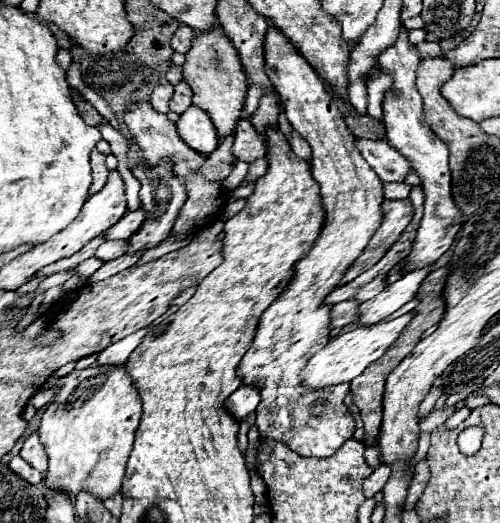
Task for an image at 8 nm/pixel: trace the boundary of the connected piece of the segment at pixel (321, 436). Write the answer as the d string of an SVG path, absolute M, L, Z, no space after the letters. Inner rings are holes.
M272 23L268 25L266 37L264 37L264 57L266 57L266 75L270 77L276 93L282 97L290 125L308 141L312 149L312 177L320 185L320 197L322 197L322 207L324 207L324 227L320 229L320 235L310 247L310 251L302 255L302 259L298 259L298 263L294 265L294 277L290 279L288 287L262 313L252 347L246 351L246 355L242 357L238 365L238 375L242 377L246 385L258 387L262 395L262 401L256 407L256 425L262 437L280 441L304 457L330 457L342 447L344 441L348 441L354 435L354 429L356 429L354 417L344 405L344 397L350 385L342 383L342 385L334 385L334 387L326 387L318 391L308 391L300 383L298 373L302 371L306 361L316 351L320 351L330 339L330 305L326 305L324 299L342 283L342 277L348 271L348 267L354 263L358 255L362 255L366 243L380 227L384 191L382 191L382 181L378 179L378 175L372 171L366 159L358 155L358 147L354 147L354 133L346 125L340 109L332 101L332 95L326 91L324 83L320 81L312 65L294 49L288 37Z

